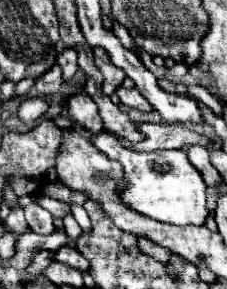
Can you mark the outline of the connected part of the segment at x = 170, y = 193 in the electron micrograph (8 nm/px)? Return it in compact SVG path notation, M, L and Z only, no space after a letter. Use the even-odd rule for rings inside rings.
M109 133L95 135L93 145L109 159L123 165L123 177L127 185L119 189L119 199L127 207L145 217L171 225L203 225L209 215L205 205L205 183L183 151L137 153L121 147L121 143Z

